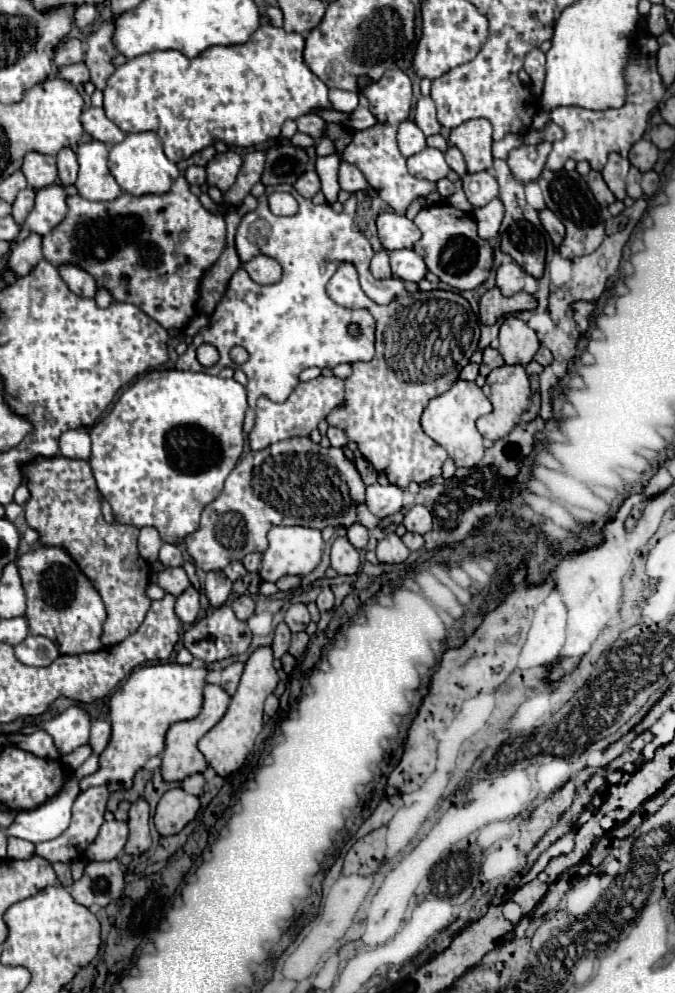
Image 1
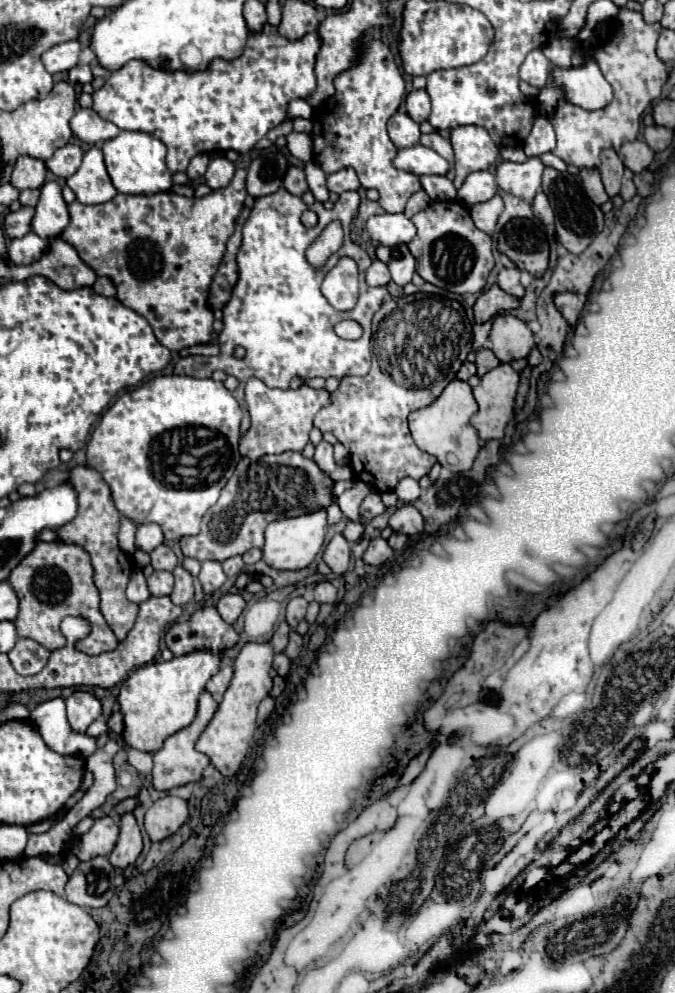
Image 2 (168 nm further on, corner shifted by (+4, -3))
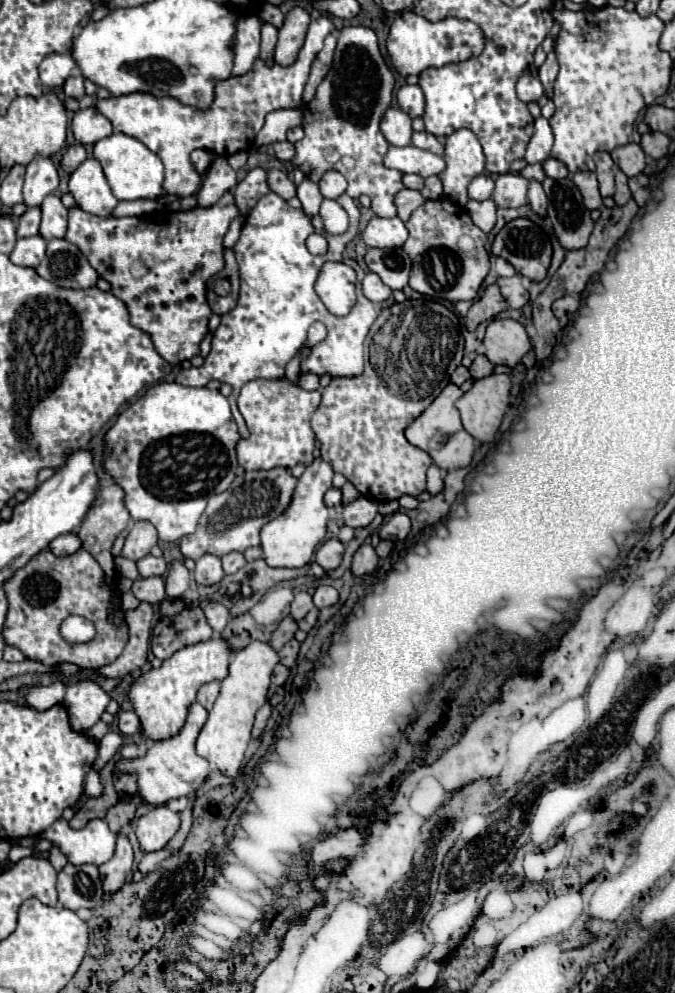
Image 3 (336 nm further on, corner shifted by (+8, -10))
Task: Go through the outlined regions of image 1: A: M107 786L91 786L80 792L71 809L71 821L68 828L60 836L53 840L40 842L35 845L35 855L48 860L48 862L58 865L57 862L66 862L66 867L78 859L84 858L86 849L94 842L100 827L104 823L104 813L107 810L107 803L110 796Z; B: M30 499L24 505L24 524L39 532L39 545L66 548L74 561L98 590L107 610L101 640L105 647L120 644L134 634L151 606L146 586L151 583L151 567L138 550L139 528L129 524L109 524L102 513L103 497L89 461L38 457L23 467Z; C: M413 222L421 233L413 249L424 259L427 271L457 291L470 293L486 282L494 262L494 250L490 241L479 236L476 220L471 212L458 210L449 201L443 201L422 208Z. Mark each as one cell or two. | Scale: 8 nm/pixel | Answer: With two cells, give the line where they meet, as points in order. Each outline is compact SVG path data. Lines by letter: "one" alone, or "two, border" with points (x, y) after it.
A: one
B: one
C: one

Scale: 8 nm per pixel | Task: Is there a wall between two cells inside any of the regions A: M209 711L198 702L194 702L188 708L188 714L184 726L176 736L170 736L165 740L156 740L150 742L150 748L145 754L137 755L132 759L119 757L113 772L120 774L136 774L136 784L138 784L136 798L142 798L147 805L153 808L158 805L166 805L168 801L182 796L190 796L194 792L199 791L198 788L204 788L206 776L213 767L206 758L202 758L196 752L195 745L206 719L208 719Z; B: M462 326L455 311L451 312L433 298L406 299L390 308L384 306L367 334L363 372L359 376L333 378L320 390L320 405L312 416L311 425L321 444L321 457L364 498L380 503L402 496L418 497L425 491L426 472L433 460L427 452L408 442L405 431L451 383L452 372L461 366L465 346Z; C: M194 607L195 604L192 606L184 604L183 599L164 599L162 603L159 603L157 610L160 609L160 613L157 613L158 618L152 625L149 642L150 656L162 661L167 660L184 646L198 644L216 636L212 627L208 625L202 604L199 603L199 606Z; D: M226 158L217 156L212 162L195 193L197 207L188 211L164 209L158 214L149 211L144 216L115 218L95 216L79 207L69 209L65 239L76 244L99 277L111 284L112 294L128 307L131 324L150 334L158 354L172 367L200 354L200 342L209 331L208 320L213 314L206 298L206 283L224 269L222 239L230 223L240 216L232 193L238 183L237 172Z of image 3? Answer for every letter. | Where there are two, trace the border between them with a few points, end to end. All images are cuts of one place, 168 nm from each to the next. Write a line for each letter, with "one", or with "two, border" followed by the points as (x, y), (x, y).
A: one
B: one
C: two, border (188, 606), (174, 615), (158, 616)
D: two, border (231, 192), (226, 191), (212, 205), (207, 207), (197, 206)

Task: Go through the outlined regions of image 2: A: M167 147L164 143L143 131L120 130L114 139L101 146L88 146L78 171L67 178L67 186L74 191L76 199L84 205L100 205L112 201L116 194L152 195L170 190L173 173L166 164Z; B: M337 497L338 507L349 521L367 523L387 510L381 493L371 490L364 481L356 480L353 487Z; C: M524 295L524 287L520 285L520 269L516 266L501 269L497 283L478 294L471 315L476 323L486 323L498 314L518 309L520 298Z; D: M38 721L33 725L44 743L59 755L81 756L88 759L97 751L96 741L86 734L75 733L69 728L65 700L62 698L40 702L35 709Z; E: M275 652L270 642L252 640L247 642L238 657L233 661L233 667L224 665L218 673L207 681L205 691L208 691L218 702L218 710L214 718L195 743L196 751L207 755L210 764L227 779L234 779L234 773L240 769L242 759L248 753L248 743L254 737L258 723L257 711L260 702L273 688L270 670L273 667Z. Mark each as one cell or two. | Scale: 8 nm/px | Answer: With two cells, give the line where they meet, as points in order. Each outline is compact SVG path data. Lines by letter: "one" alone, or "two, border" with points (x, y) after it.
A: two, border (101, 146), (107, 175), (111, 184), (118, 192)
B: two, border (371, 490), (359, 504), (359, 513), (362, 520)
C: two, border (496, 284), (504, 291), (519, 298)
D: one
E: two, border (233, 667), (233, 674), (223, 692), (220, 703)

